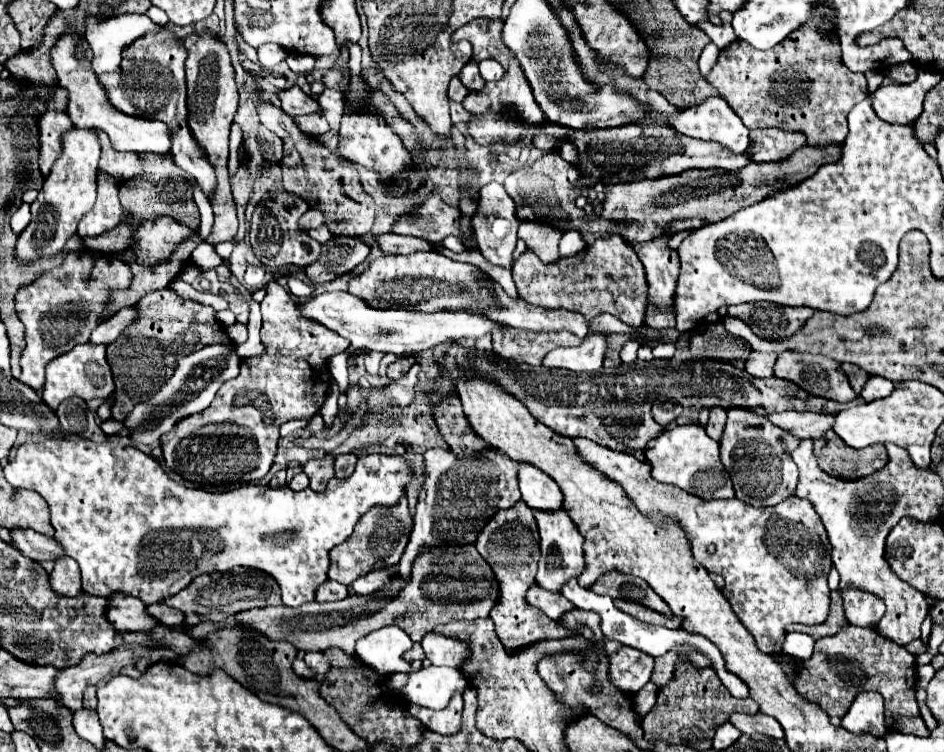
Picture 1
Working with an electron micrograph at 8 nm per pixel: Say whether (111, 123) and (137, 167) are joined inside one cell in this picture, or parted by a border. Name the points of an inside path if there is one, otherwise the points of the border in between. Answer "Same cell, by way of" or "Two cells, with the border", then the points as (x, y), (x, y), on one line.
Two cells, with the border (98, 130), (107, 133), (109, 139), (111, 140), (112, 146), (117, 151), (134, 151), (135, 153), (142, 154)

